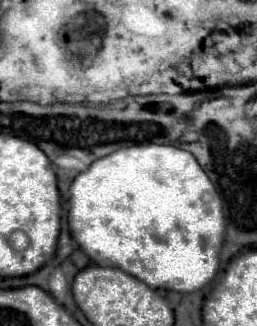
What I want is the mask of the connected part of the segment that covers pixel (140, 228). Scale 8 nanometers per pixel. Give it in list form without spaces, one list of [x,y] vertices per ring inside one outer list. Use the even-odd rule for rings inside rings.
[[[135,144],[95,160],[69,186],[69,230],[99,266],[115,266],[151,288],[195,292],[213,280],[225,232],[221,198],[193,154],[165,144]]]

